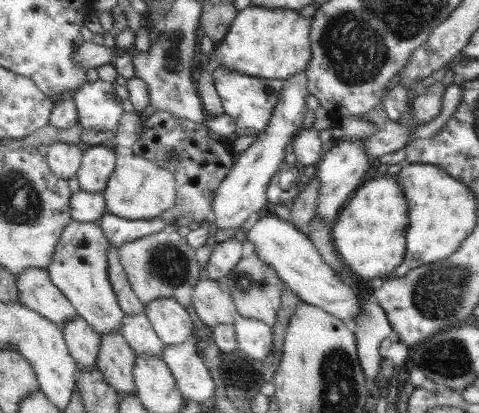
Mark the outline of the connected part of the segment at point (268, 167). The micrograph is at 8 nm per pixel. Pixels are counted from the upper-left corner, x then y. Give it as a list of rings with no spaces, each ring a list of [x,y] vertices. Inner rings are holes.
[[[304,72],[282,81],[282,90],[278,97],[277,105],[266,125],[256,135],[255,140],[247,149],[240,153],[236,165],[229,172],[229,176],[217,187],[213,201],[213,220],[219,229],[239,228],[247,226],[245,220],[251,212],[261,210],[268,198],[265,186],[276,175],[285,154],[285,146],[290,144],[294,134],[301,129],[301,120],[306,111],[305,97],[308,95],[308,79]]]

